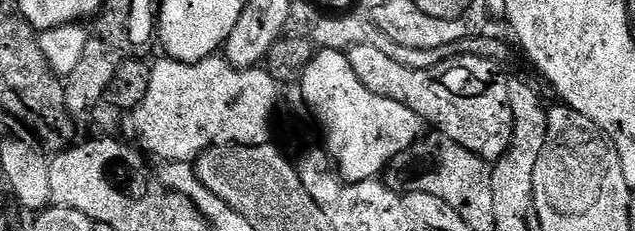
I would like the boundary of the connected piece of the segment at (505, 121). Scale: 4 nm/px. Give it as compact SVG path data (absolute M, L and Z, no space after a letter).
M355 45L347 52L355 77L371 93L405 103L430 128L451 137L471 153L486 161L496 161L513 144L513 113L509 100L509 79L501 72L500 62L457 55L431 69L409 69L391 61L387 53L372 45Z

